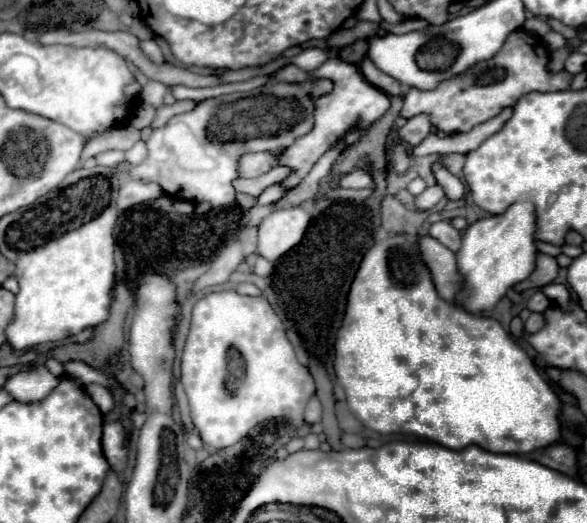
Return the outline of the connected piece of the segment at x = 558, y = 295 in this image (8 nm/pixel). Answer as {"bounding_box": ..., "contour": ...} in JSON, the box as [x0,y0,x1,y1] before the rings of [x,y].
{"bounding_box":[542,284,570,310],"contour":[[[548,284],[548,286],[542,288],[542,292],[548,296],[548,300],[554,306],[558,306],[562,310],[568,310],[568,306],[570,306],[570,292],[568,292],[566,286],[562,286],[562,284]]]}

